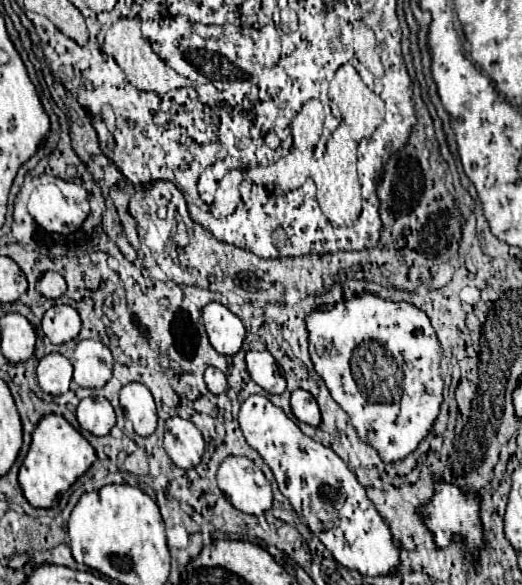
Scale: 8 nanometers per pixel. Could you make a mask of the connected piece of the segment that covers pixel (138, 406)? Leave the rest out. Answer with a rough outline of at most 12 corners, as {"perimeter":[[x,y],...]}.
{"perimeter":[[143,383],[121,389],[125,419],[137,435],[157,429],[157,409]]}

